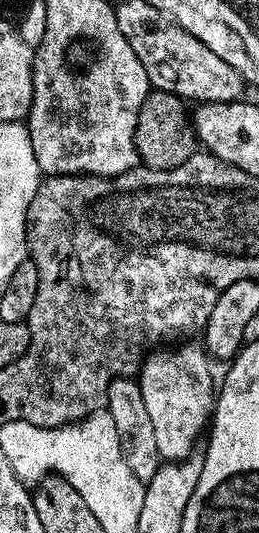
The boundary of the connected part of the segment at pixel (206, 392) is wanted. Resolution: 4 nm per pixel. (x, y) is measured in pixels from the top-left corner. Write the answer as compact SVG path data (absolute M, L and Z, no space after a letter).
M186 342L183 348L170 346L167 352L154 350L143 359L137 377L144 394L144 406L156 437L156 450L163 461L182 460L195 451L198 439L203 439L214 411L216 376L210 373L211 357L205 347Z

